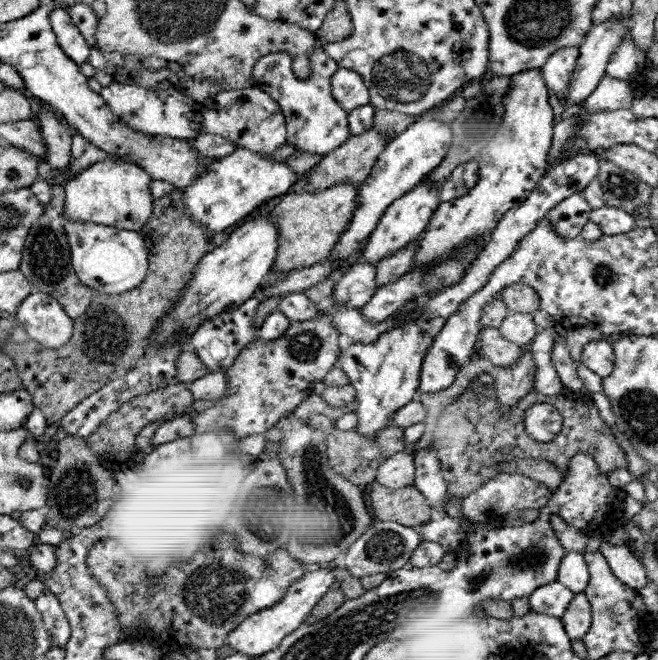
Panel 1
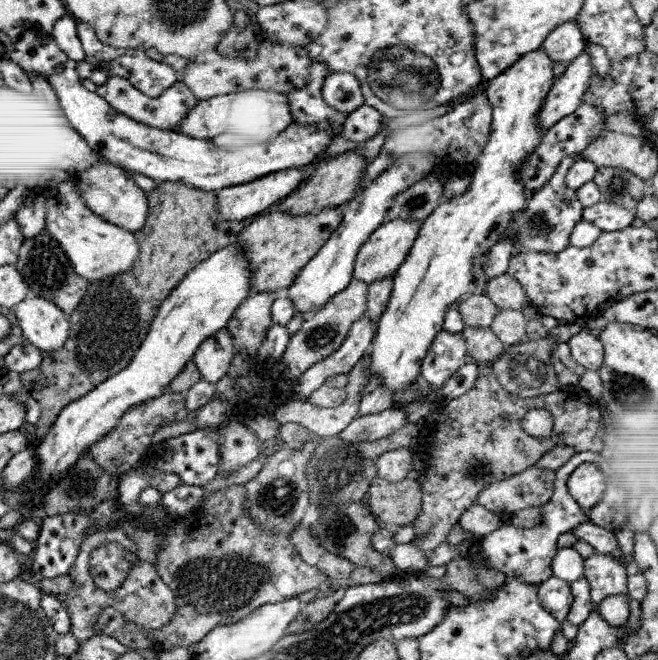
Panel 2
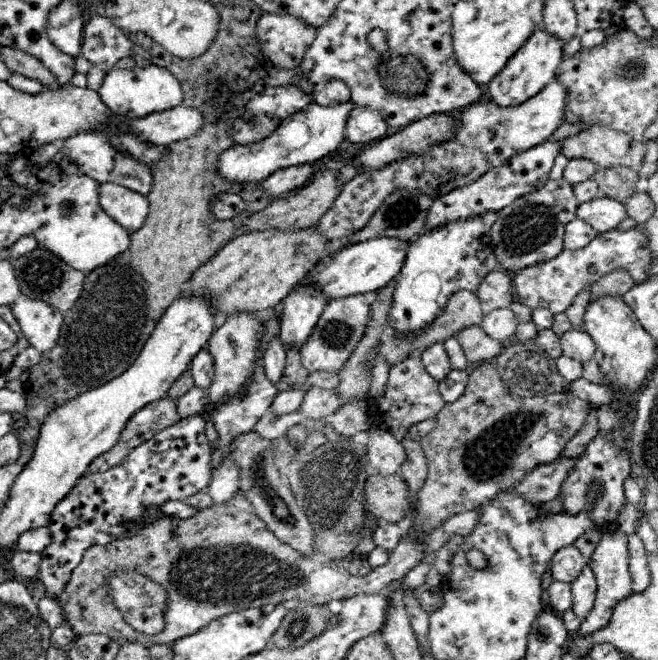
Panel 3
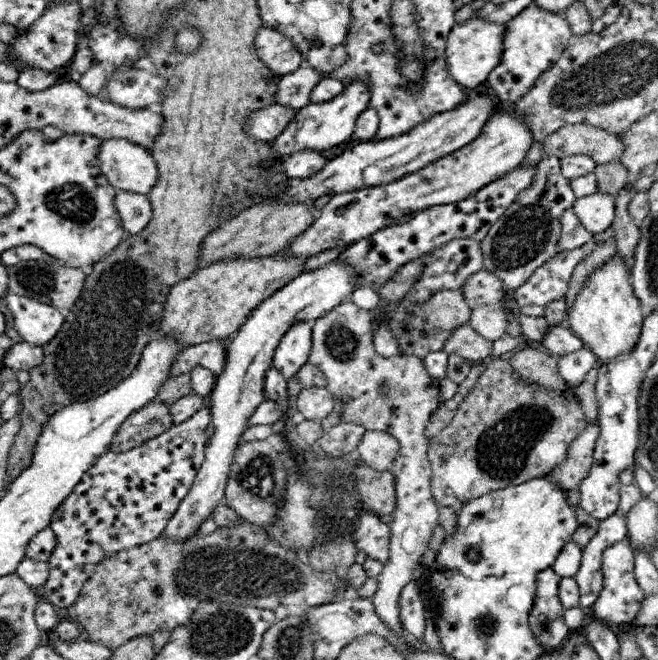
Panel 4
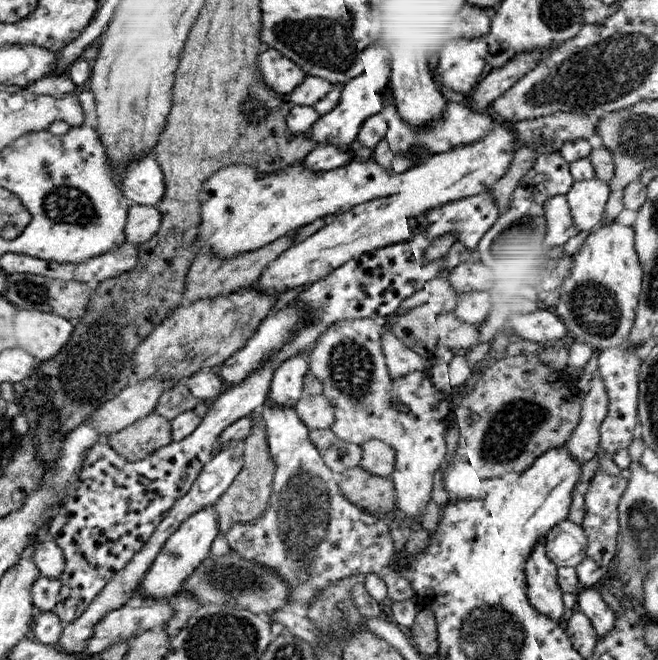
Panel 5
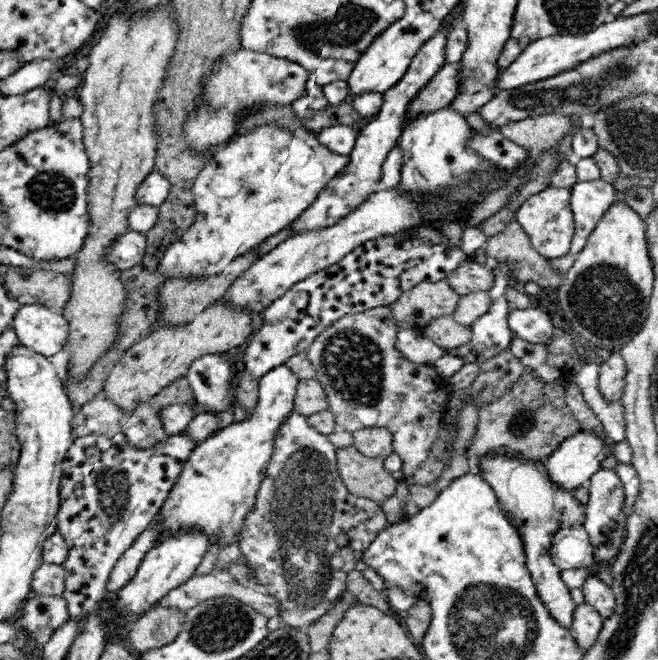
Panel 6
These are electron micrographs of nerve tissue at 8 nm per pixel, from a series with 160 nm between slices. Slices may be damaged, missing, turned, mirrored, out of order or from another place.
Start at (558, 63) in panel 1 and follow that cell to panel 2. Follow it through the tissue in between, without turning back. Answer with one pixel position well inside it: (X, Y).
(563, 45)

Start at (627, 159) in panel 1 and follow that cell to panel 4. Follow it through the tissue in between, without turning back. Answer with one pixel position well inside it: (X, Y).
(575, 140)

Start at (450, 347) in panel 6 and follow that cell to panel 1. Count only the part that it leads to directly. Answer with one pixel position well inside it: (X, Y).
(492, 344)

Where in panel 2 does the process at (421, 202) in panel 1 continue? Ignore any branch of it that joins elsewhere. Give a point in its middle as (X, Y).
(377, 260)

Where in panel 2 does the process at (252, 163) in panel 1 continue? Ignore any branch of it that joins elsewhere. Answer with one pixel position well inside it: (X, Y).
(236, 204)

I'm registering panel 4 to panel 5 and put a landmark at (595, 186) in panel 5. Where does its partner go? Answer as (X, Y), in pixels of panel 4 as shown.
(598, 195)

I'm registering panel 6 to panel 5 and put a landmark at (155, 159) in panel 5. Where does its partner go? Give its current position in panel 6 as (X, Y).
(149, 156)

